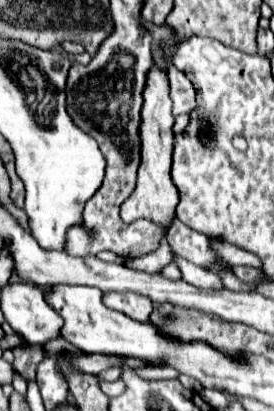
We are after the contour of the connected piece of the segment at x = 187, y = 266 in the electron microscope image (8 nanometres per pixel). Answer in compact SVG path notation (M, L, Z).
M174 254L172 262L180 268L182 280L186 280L186 282L198 286L198 288L200 288L200 286L202 286L202 288L224 288L222 282L220 282L220 278L218 278L216 274L212 274L212 272L200 268L200 266L192 266L192 264L186 262L182 256L178 258L178 256Z

